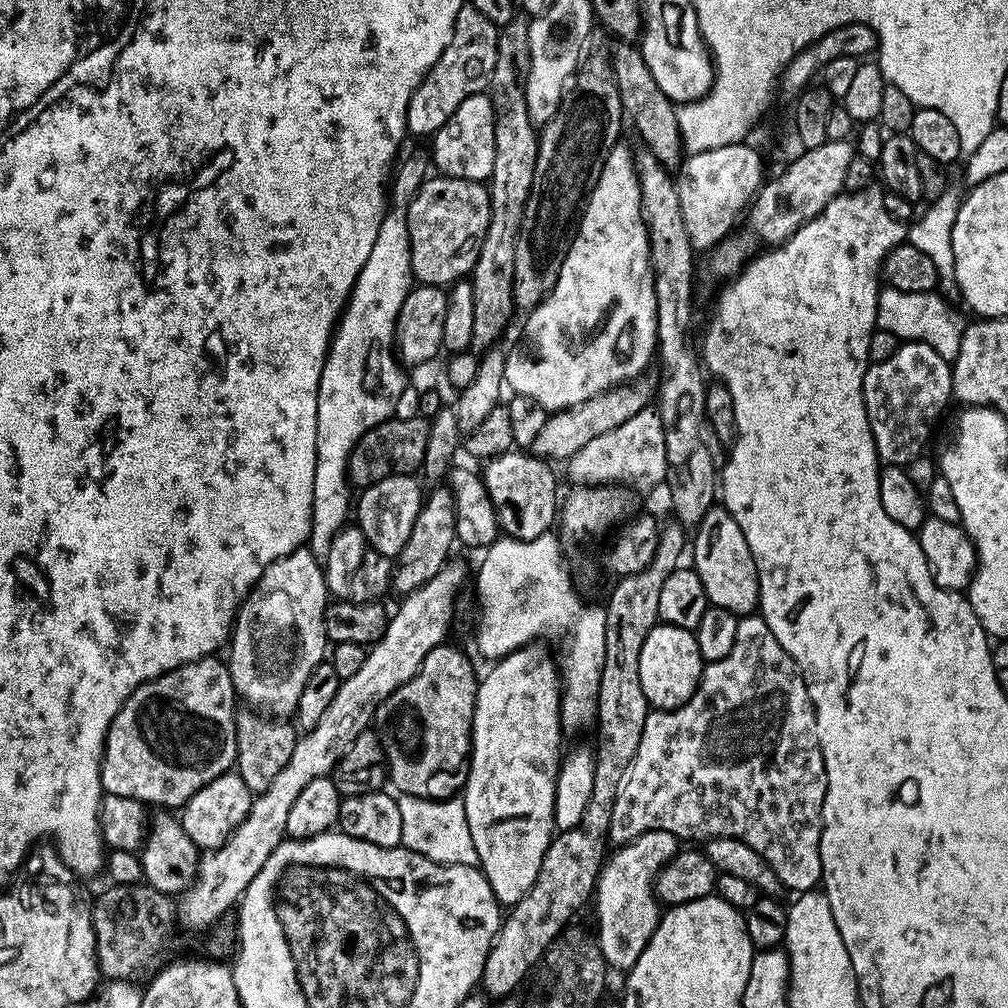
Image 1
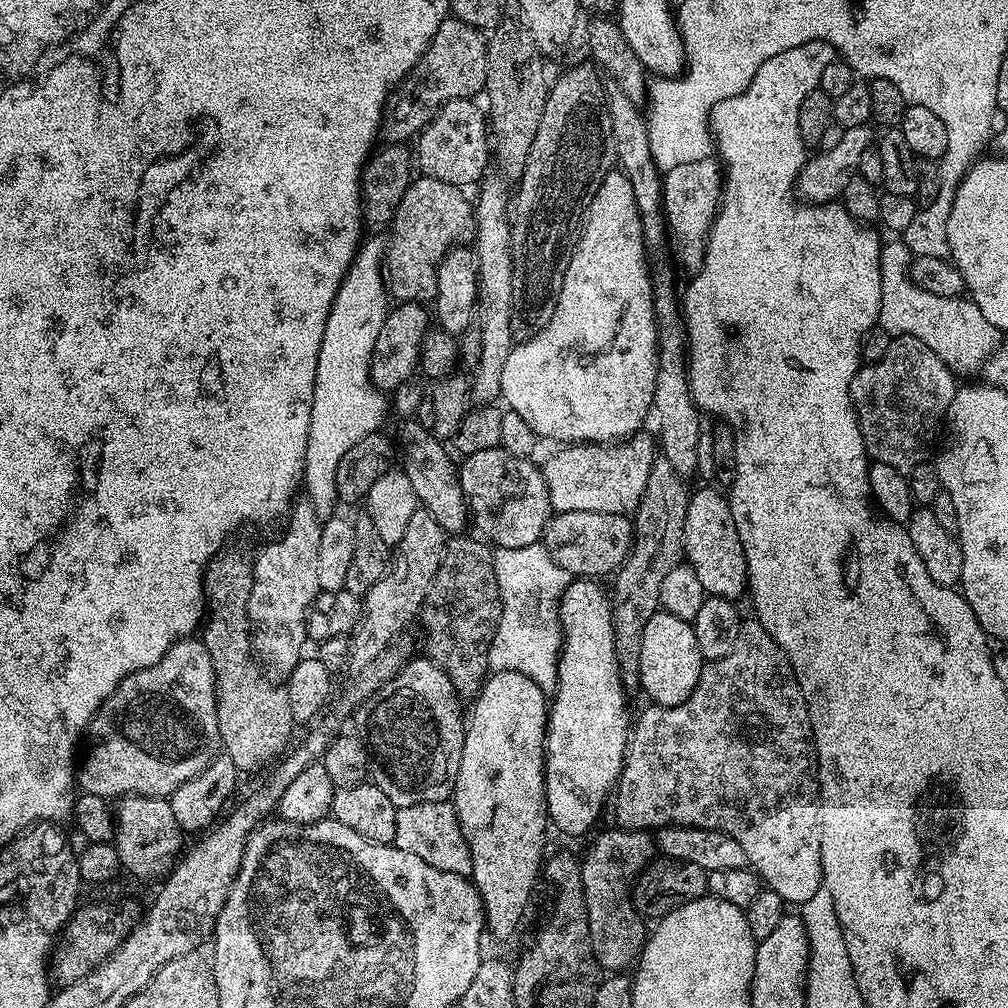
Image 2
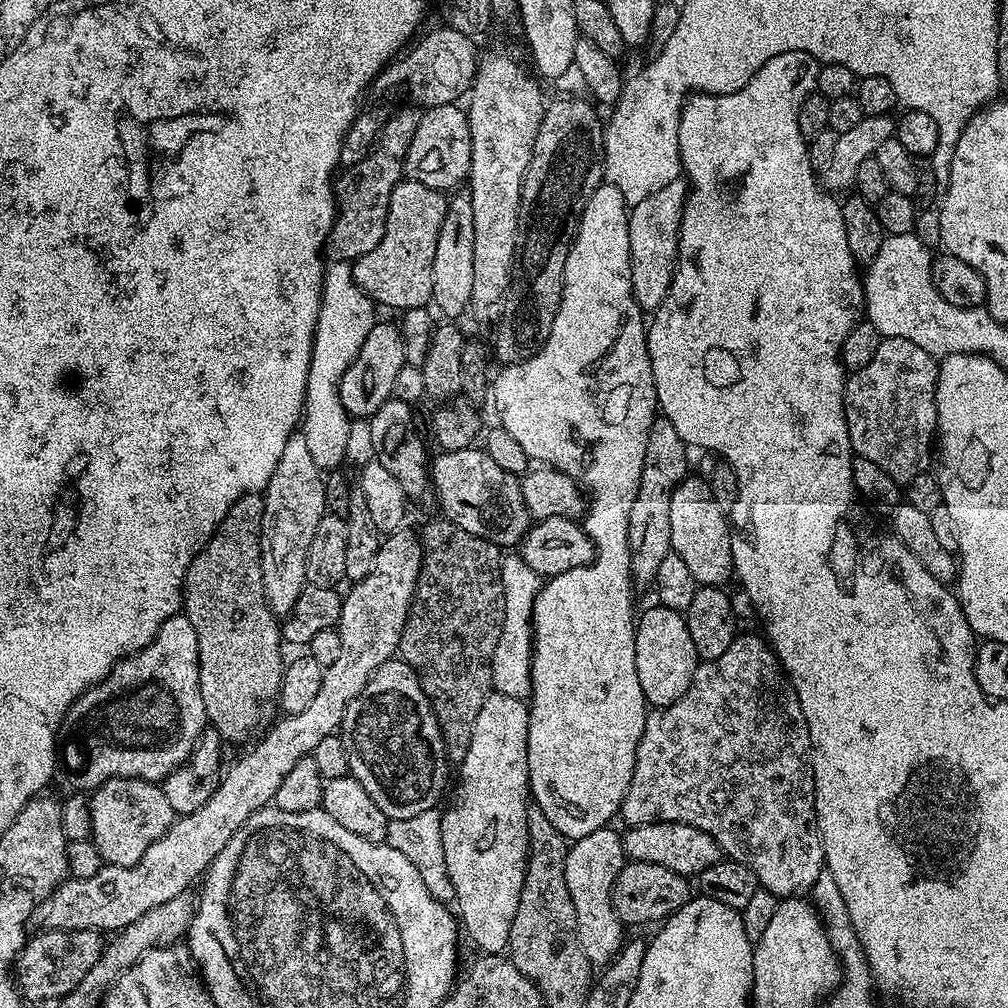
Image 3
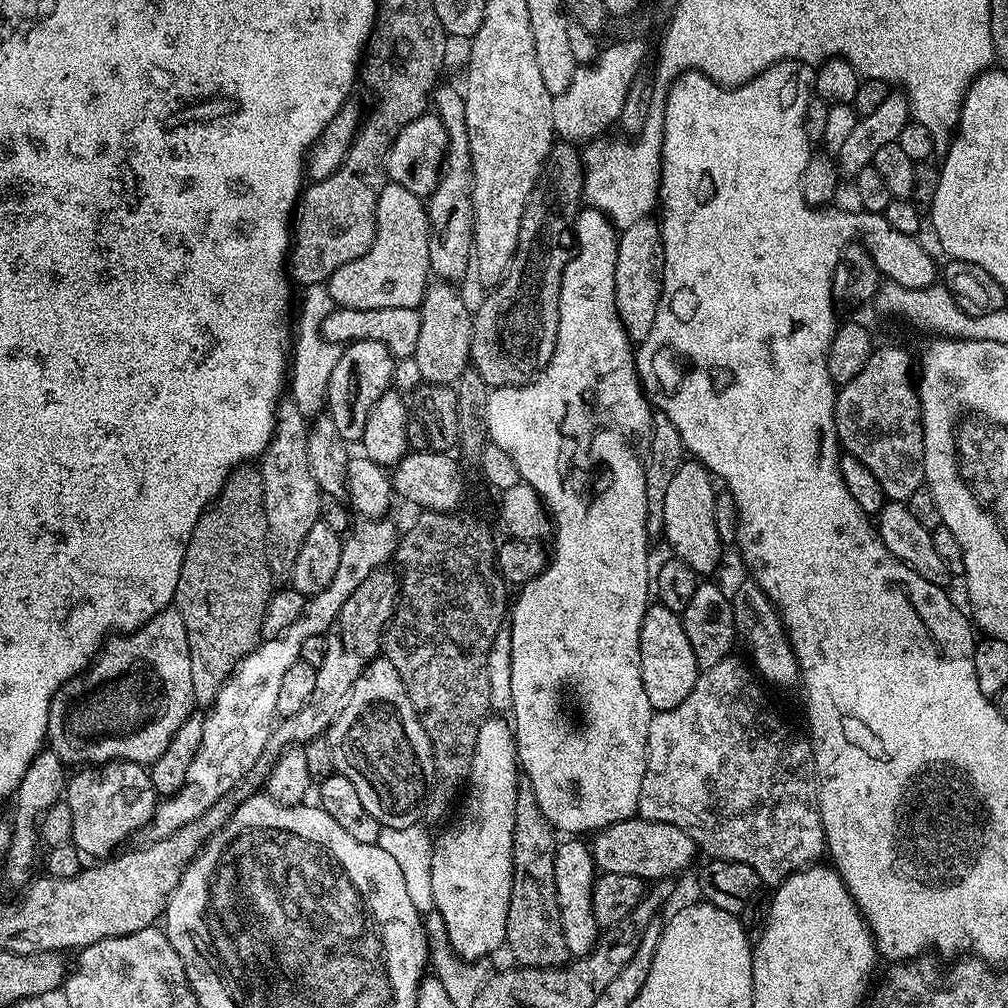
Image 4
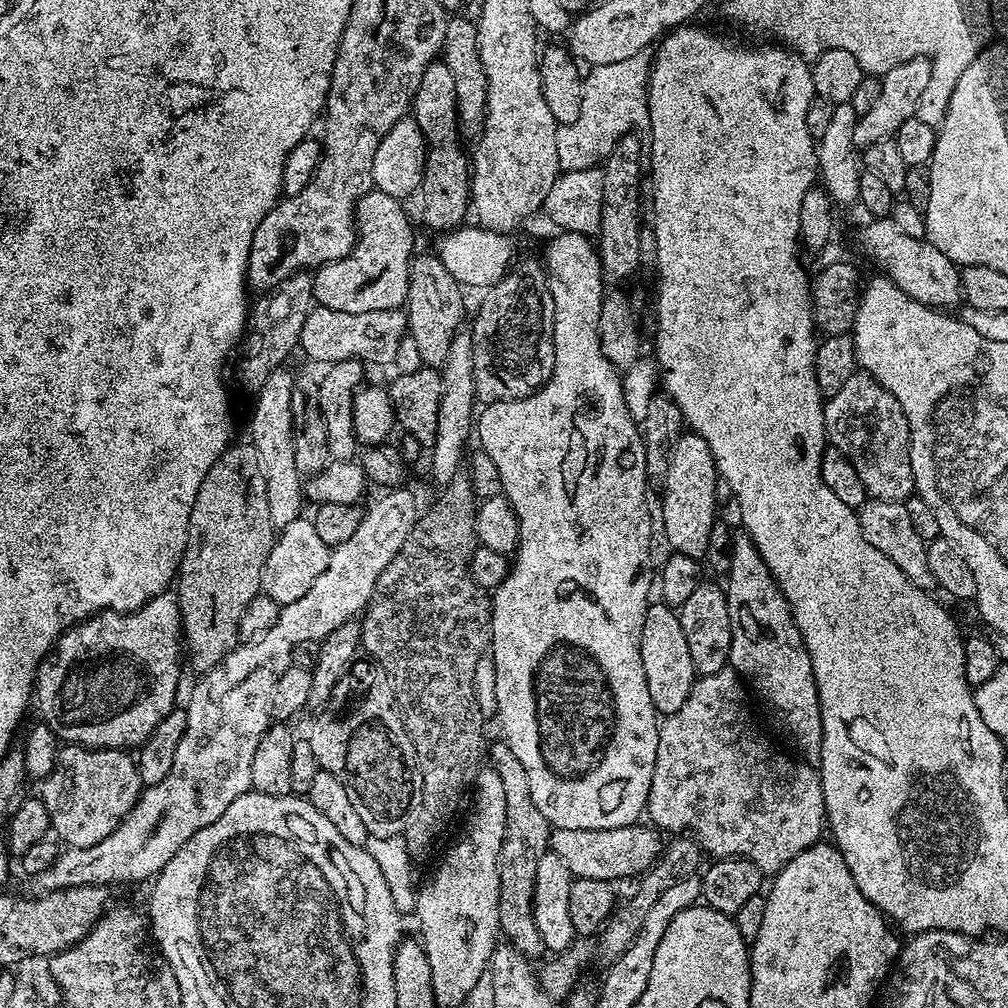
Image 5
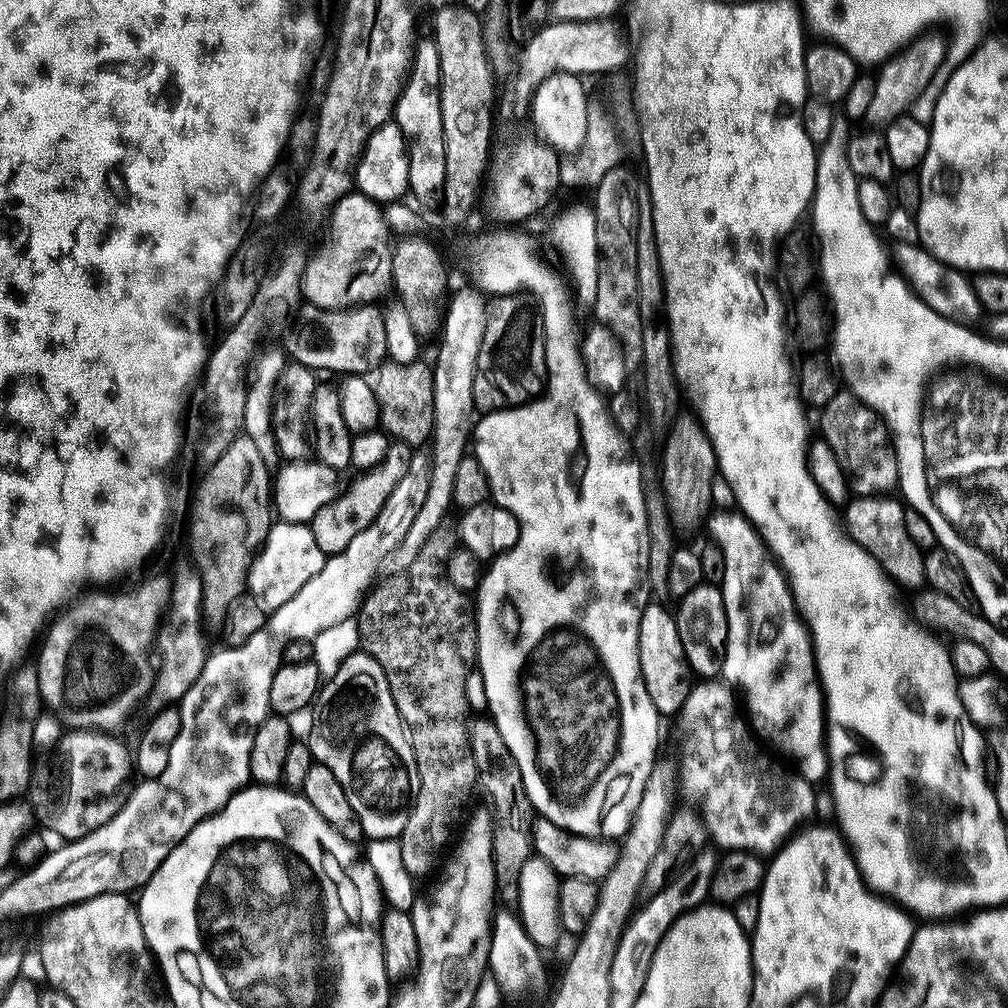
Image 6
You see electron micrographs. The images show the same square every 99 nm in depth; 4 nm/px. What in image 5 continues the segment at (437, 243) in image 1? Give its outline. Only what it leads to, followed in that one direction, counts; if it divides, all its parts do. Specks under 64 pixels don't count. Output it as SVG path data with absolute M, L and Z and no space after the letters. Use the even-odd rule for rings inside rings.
M370 191L358 202L356 207L356 244L346 254L346 258L335 260L315 269L312 280L312 296L322 308L342 310L342 314L366 314L370 310L390 310L400 308L408 299L408 275L412 265L412 224L404 213L397 197Z

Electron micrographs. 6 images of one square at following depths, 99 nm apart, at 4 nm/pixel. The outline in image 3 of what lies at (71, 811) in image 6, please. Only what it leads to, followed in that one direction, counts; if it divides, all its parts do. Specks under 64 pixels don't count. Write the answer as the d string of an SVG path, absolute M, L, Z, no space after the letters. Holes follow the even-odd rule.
M110 778L91 793L88 809L92 827L90 839L104 863L114 866L134 866L134 862L138 862L138 858L142 858L162 834L166 834L174 819L163 787L138 778Z

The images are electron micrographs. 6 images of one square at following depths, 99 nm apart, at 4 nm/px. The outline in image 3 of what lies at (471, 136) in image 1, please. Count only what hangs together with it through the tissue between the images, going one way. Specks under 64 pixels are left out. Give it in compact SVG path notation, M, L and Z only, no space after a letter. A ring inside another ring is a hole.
M459 103L439 104L421 115L418 130L410 142L410 150L406 150L405 177L422 182L422 186L431 188L459 189L467 181L471 153L467 111Z

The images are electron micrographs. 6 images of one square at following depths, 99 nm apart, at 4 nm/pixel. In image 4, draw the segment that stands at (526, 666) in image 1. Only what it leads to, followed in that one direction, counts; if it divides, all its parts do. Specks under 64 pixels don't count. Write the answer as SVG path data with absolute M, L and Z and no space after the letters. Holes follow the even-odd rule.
M485 719L478 730L478 742L474 746L474 758L472 759L472 770L470 773L470 785L472 784L472 809L465 814L461 820L456 820L444 833L438 835L432 842L432 861L430 862L430 890L434 890L433 909L435 915L440 915L440 920L444 923L444 932L448 935L448 944L461 956L461 961L476 962L483 956L488 956L496 947L505 943L506 918L510 910L510 890L512 889L512 847L514 846L514 802L516 801L516 772L518 776L518 761L516 758L516 737L512 734L512 725L507 719L492 720Z

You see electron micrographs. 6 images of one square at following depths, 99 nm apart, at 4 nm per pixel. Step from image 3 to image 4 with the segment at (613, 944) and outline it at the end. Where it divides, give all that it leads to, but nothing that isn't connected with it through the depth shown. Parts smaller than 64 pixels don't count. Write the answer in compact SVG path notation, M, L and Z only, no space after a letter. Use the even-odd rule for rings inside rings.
M564 838L554 848L554 878L556 887L556 911L560 922L560 933L573 957L585 956L596 945L598 925L592 913L592 884L598 875L592 860L592 849L580 838Z

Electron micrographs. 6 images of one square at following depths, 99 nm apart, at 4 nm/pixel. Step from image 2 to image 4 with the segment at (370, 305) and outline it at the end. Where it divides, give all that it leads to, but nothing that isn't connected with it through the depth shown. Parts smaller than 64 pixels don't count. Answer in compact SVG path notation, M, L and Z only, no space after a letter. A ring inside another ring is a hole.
M310 284L303 289L304 301L300 304L300 325L294 328L294 343L290 348L290 398L302 410L305 418L321 415L328 399L330 373L342 351L341 345L325 338L320 327L334 310L334 305L324 284Z

